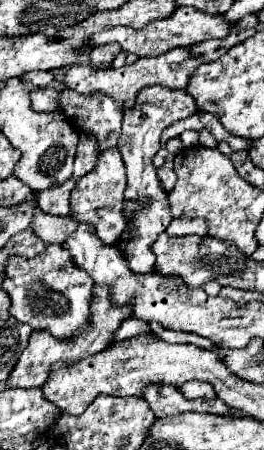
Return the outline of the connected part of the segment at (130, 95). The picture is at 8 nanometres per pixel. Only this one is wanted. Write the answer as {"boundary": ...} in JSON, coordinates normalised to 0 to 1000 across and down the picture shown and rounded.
{"boundary":[[[663,107],[640,111],[617,124],[587,124],[587,129],[527,129],[511,142],[496,147],[466,147],[451,156],[383,156],[383,151],[352,151],[352,147],[322,147],[322,142],[277,142],[239,173],[239,187],[269,200],[284,200],[292,209],[314,213],[352,213],[352,209],[405,209],[420,213],[436,227],[451,227],[451,236],[466,244],[489,244],[496,236],[511,236],[511,218],[519,209],[557,196],[557,191],[625,191],[640,200],[693,200],[723,173],[723,164],[746,156],[761,138],[723,129],[716,116],[701,107]]]}

